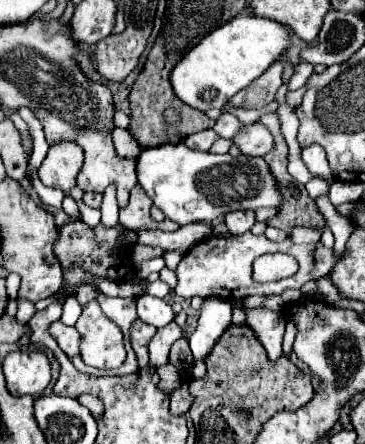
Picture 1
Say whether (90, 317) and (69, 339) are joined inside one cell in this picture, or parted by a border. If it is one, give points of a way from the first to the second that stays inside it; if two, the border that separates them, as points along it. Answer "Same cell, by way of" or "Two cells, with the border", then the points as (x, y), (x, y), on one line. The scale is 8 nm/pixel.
Two cells, with the border (75, 327), (77, 327), (79, 334), (82, 336), (80, 353), (82, 353), (82, 355), (84, 356), (84, 361), (88, 365), (103, 369), (106, 373)

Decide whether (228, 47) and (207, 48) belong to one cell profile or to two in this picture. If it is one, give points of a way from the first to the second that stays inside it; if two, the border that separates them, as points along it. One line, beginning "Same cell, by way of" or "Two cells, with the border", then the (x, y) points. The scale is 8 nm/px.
Same cell, by way of (217, 51)

